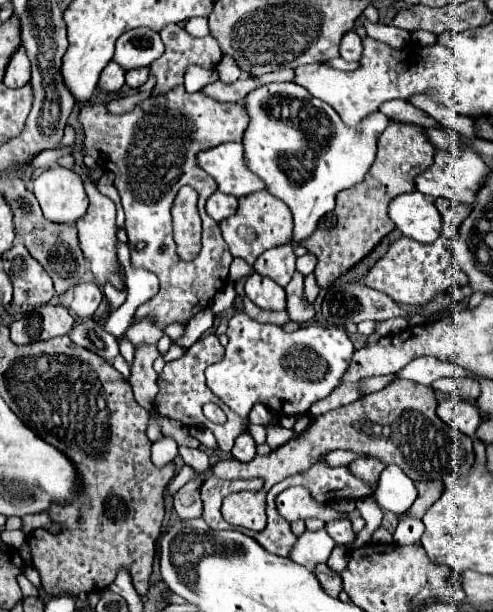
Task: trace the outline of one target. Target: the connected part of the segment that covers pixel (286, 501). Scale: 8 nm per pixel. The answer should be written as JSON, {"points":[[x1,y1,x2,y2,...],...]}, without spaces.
{"points":[[289,487,285,489,283,493,279,493,277,497,277,507,279,507,279,513,289,521,293,523,295,519,309,519,309,517,319,517,323,519,325,523,327,521,333,521,333,519,351,519,349,513,339,513,335,511,331,505,323,505,323,503,317,503,309,491,305,487]]}

